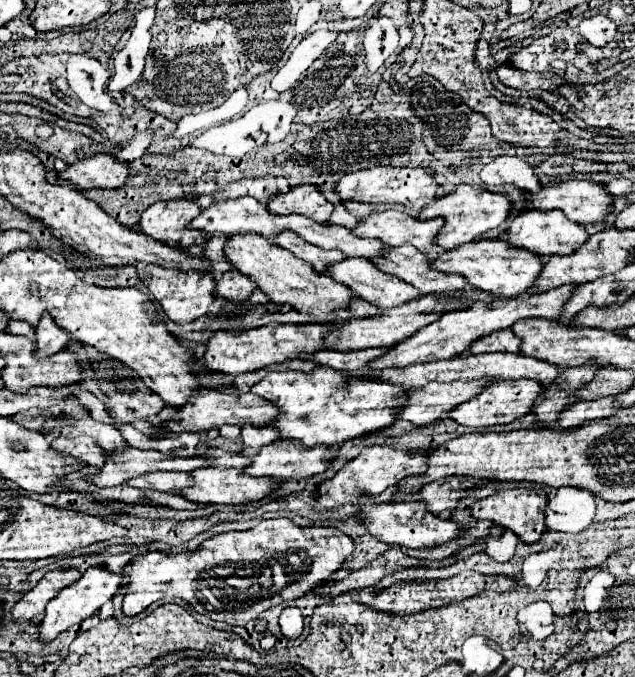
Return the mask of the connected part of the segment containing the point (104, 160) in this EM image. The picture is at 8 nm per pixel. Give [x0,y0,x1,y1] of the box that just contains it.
[57,154,129,190]

